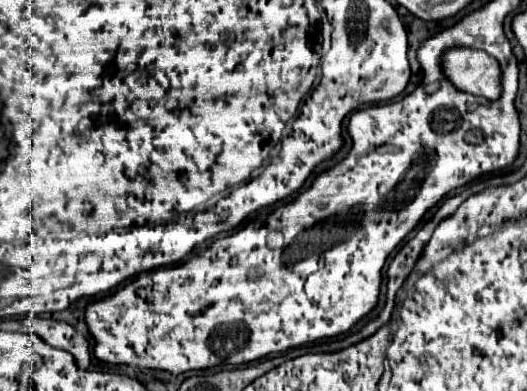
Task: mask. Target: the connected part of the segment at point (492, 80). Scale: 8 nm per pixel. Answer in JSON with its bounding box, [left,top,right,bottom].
[441,48,501,100]

